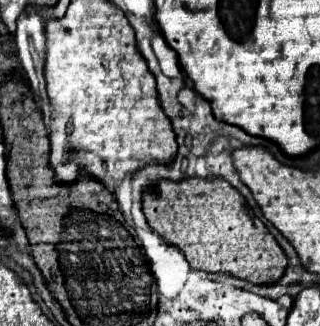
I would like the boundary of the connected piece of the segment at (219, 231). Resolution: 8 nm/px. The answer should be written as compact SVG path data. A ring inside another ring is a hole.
M186 177L180 181L160 179L152 191L144 191L142 195L144 215L148 225L158 231L168 243L176 245L188 259L194 269L202 269L208 273L230 273L236 277L244 277L250 283L274 283L282 277L284 267L288 265L284 251L266 229L266 225L252 213L246 199L238 189L234 189L222 177Z

